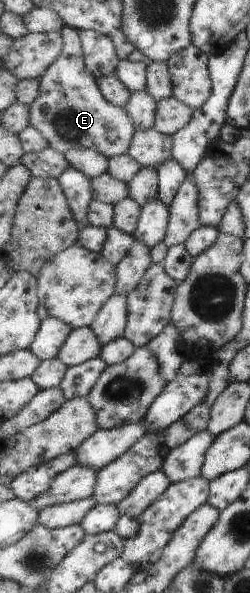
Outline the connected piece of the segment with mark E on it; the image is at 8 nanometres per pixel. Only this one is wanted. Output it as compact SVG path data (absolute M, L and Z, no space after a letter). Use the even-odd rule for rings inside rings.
M65 25L61 32L64 34L65 40L63 53L59 60L41 78L42 94L31 106L32 126L45 134L46 138L50 140L51 148L56 148L58 152L65 155L68 150L75 149L76 146L99 150L110 158L128 154L136 136L135 121L131 118L127 109L107 99L100 88L99 79L88 70L81 32L68 25Z

